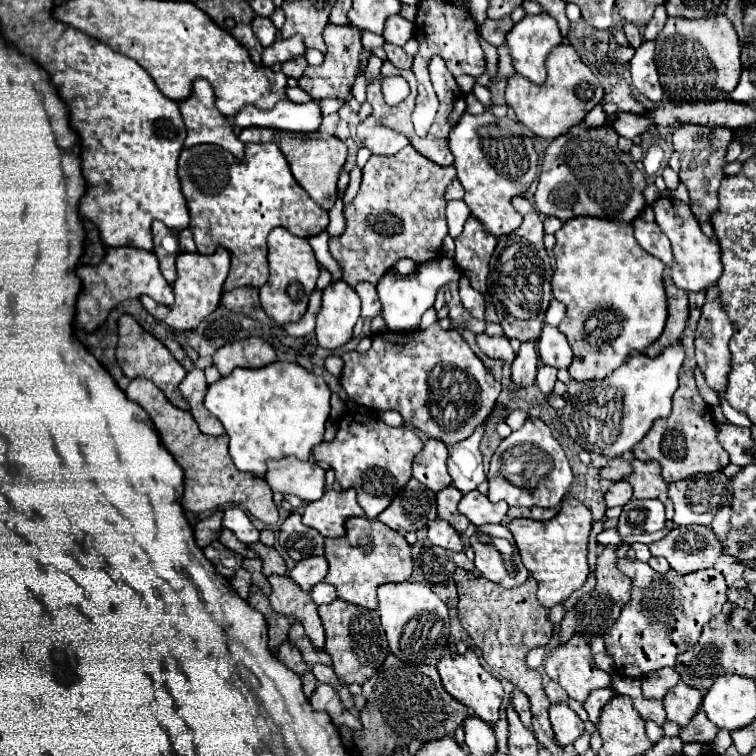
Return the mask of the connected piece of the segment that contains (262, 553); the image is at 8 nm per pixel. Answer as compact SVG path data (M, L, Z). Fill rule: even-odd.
M262 542L250 544L250 548L254 552L258 552L258 556L262 558L262 562L264 562L264 576L270 576L270 574L286 574L286 562L284 562L284 558L274 548L264 546Z

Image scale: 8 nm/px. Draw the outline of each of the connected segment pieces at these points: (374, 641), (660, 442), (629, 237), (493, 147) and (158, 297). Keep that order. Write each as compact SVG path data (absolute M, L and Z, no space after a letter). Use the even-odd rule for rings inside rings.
M336 598L332 604L318 606L318 614L326 630L326 652L332 656L336 676L346 684L364 684L388 656L388 642L378 612Z
M692 370L680 374L680 386L672 398L672 412L664 420L656 420L648 436L636 444L634 454L638 460L656 460L662 466L666 482L678 482L698 472L718 472L730 464L728 452L716 440L716 426L710 406L700 398Z
M576 218L568 220L556 232L556 272L552 280L554 298L564 302L566 318L560 322L558 330L570 342L574 352L572 368L568 368L574 380L594 380L604 378L622 362L632 350L642 352L646 346L658 340L666 324L666 292L664 292L664 270L666 264L656 260L652 254L636 244L632 234L632 224L604 220L604 218Z
M490 112L480 115L463 114L460 122L450 132L450 150L456 158L454 166L458 170L458 180L466 190L464 202L468 204L472 216L478 218L492 236L498 238L508 236L522 224L522 216L512 208L510 200L514 196L522 196L534 182L538 170L538 154L534 150L532 138L518 122L514 122L514 142L512 128L502 134L508 142L498 142L498 130L487 126L496 121L497 118Z
M130 246L108 248L104 260L98 266L78 266L76 274L82 280L82 292L76 304L76 322L82 324L86 332L96 332L106 322L110 310L124 300L132 300L148 294L158 304L166 304L166 306L174 304L174 292L170 284L164 280L154 252L144 252Z

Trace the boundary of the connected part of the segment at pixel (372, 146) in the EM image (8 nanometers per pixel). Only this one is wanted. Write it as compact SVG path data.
M372 116L366 118L364 122L360 122L358 140L372 154L380 154L380 156L394 156L396 152L400 152L404 146L410 144L404 134L390 130L388 126L380 124Z

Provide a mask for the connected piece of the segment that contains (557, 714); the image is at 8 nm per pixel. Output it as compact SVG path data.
M564 702L550 706L550 722L552 722L552 728L554 728L556 740L562 746L572 744L584 732L584 722Z

